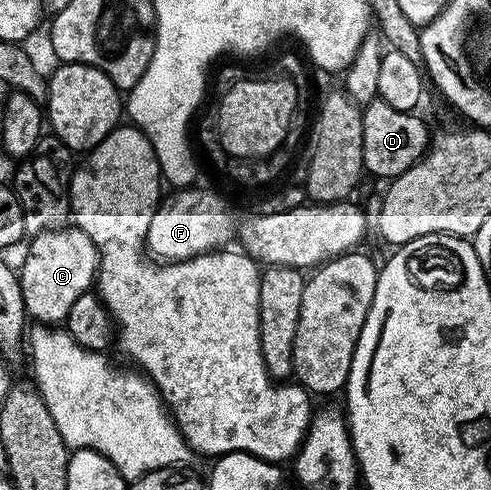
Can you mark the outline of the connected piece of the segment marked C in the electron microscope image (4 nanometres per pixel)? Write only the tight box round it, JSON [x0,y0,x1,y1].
[17,225,99,325]

